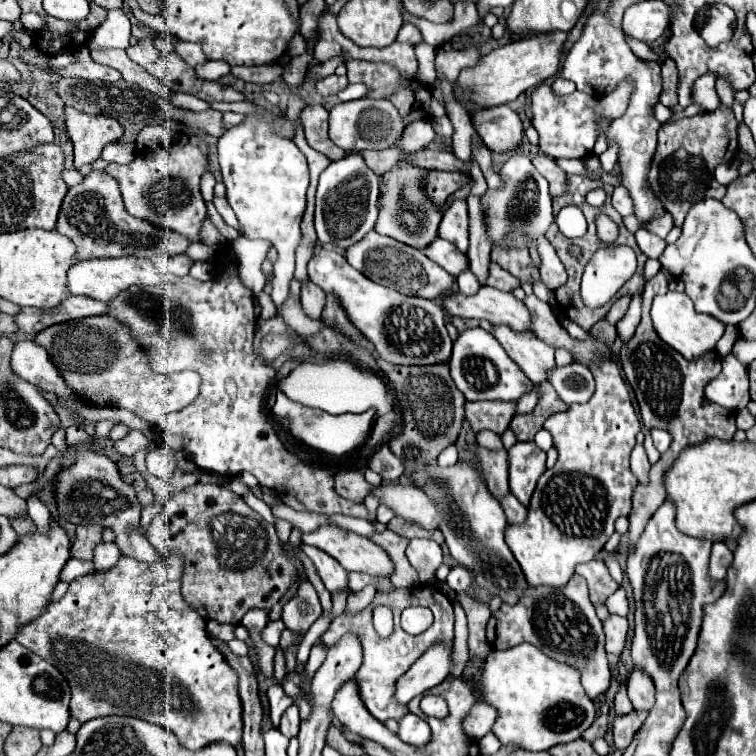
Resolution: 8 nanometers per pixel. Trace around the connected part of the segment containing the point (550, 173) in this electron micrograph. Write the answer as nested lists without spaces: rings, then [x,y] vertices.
[[[537,154],[531,160],[535,164],[535,168],[549,180],[549,188],[551,188],[551,196],[559,196],[565,192],[565,172],[555,164],[553,158],[549,158],[547,154]]]

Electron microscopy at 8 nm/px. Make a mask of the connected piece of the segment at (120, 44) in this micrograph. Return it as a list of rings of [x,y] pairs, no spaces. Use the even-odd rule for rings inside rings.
[[[121,8],[109,10],[105,22],[93,32],[89,46],[93,48],[127,48],[131,36],[131,22]]]

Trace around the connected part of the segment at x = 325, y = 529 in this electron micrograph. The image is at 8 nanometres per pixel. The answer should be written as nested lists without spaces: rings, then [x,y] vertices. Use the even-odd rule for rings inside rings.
[[[319,526],[315,532],[303,534],[301,542],[317,546],[331,554],[347,572],[365,572],[371,576],[391,576],[393,562],[383,548],[369,538],[355,532],[341,530],[337,526]]]

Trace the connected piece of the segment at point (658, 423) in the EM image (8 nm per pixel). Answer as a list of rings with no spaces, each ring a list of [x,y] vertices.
[[[659,270],[645,284],[641,322],[639,322],[637,332],[631,338],[631,342],[621,348],[623,372],[627,376],[627,382],[635,390],[637,400],[639,400],[643,424],[647,428],[667,430],[673,438],[671,448],[665,454],[661,454],[661,460],[657,464],[651,466],[649,482],[637,484],[633,490],[633,510],[629,514],[629,532],[627,532],[627,536],[629,536],[627,550],[629,552],[633,552],[635,540],[639,540],[639,536],[643,534],[643,528],[651,520],[653,512],[665,502],[665,490],[663,490],[661,478],[667,472],[667,468],[673,464],[673,460],[679,456],[679,452],[689,444],[699,444],[699,442],[707,440],[709,436],[717,436],[721,440],[731,440],[735,430],[737,430],[737,426],[735,426],[737,412],[709,402],[703,394],[705,384],[711,382],[711,378],[715,378],[721,372],[721,356],[715,356],[715,352],[709,352],[707,356],[701,356],[699,360],[685,360],[681,354],[677,354],[665,342],[661,342],[651,326],[649,308],[651,308],[653,296],[666,294],[669,290],[668,285],[663,270]]]

